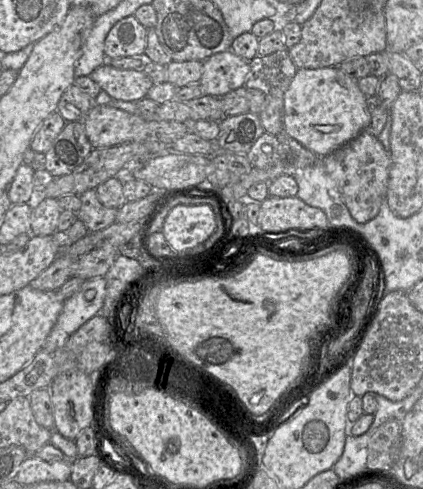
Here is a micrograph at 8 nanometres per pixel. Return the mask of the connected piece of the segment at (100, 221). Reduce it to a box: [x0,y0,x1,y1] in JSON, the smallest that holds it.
[77,189,118,233]

